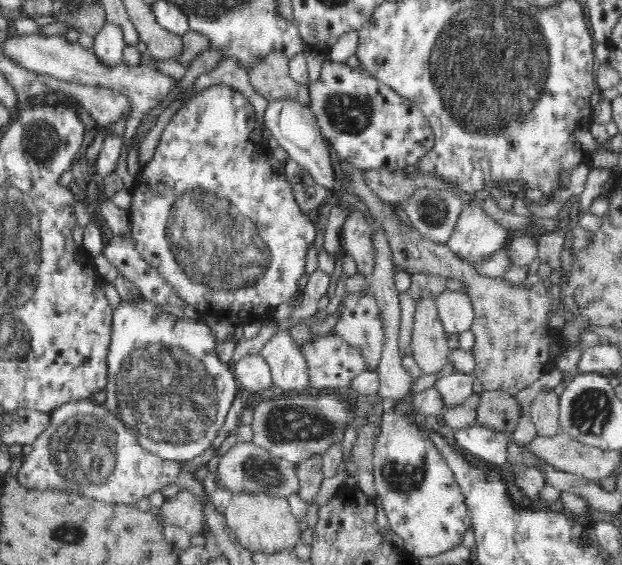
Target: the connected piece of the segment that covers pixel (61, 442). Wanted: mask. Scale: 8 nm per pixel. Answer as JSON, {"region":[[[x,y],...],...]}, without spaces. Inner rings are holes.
{"region":[[[90,399],[72,401],[59,406],[51,414],[51,426],[42,432],[33,445],[34,450],[28,454],[27,464],[17,474],[19,484],[24,487],[64,487],[70,488],[75,494],[92,496],[94,499],[108,503],[135,504],[148,497],[152,492],[174,483],[182,471],[182,462],[162,459],[142,449],[130,432],[112,413]]]}

